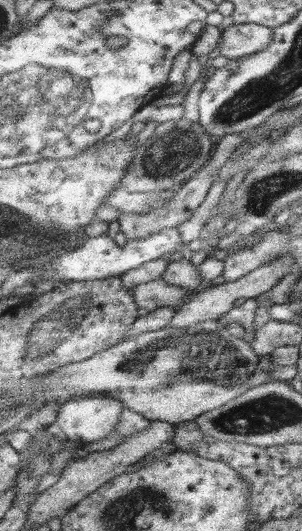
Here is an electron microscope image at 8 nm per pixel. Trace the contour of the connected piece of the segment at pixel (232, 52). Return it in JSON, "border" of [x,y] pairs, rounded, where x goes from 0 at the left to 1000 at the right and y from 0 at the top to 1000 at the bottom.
{"border":[[[778,43],[732,58],[732,64],[712,100],[758,111],[795,111],[861,100],[907,77],[907,53],[851,43]]]}

